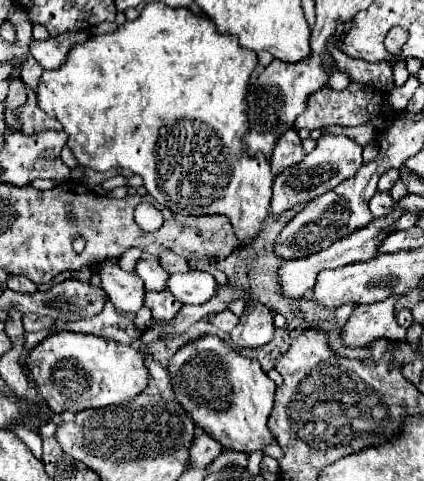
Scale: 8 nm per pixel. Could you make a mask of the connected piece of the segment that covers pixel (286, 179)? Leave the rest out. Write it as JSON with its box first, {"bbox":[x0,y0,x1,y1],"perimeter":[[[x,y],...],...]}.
{"bbox":[272,135,362,215],"perimeter":[[[324,135],[318,139],[318,147],[304,157],[302,163],[284,169],[276,179],[272,187],[272,213],[280,215],[300,203],[308,203],[314,197],[334,189],[334,185],[340,185],[346,177],[352,177],[362,167],[362,145],[358,145],[354,139],[348,139],[344,135]]]}

